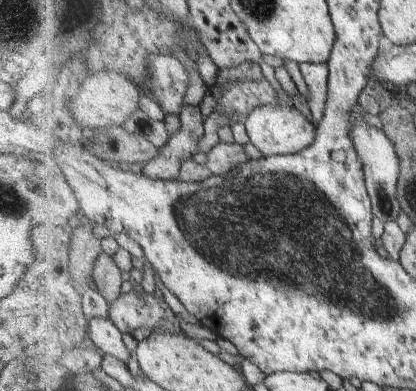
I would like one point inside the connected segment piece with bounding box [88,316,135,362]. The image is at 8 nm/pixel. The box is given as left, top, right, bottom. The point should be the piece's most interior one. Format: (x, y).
(103, 333)

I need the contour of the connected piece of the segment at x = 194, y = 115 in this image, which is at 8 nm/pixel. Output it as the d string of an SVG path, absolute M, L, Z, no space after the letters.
M183 106L177 115L180 127L161 149L159 156L143 168L148 177L163 180L177 180L180 176L182 162L193 158L199 151L197 141L205 136L205 124L201 110L196 106Z

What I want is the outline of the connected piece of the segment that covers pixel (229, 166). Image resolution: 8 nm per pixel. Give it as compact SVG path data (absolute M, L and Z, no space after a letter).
M219 143L207 154L207 166L215 176L225 176L239 165L251 160L245 152L245 146L236 143Z

